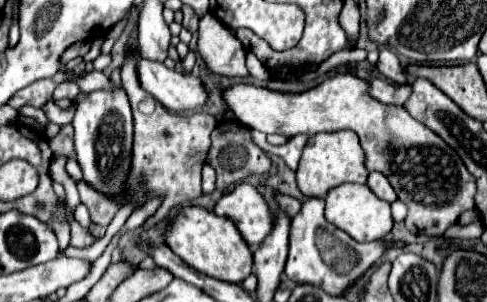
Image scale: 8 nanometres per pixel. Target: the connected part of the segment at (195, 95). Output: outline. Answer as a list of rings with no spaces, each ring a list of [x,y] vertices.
[[[140,58],[136,74],[142,90],[152,94],[162,106],[170,110],[192,110],[204,106],[206,90],[192,74],[184,76],[178,70],[166,68],[162,62]]]

